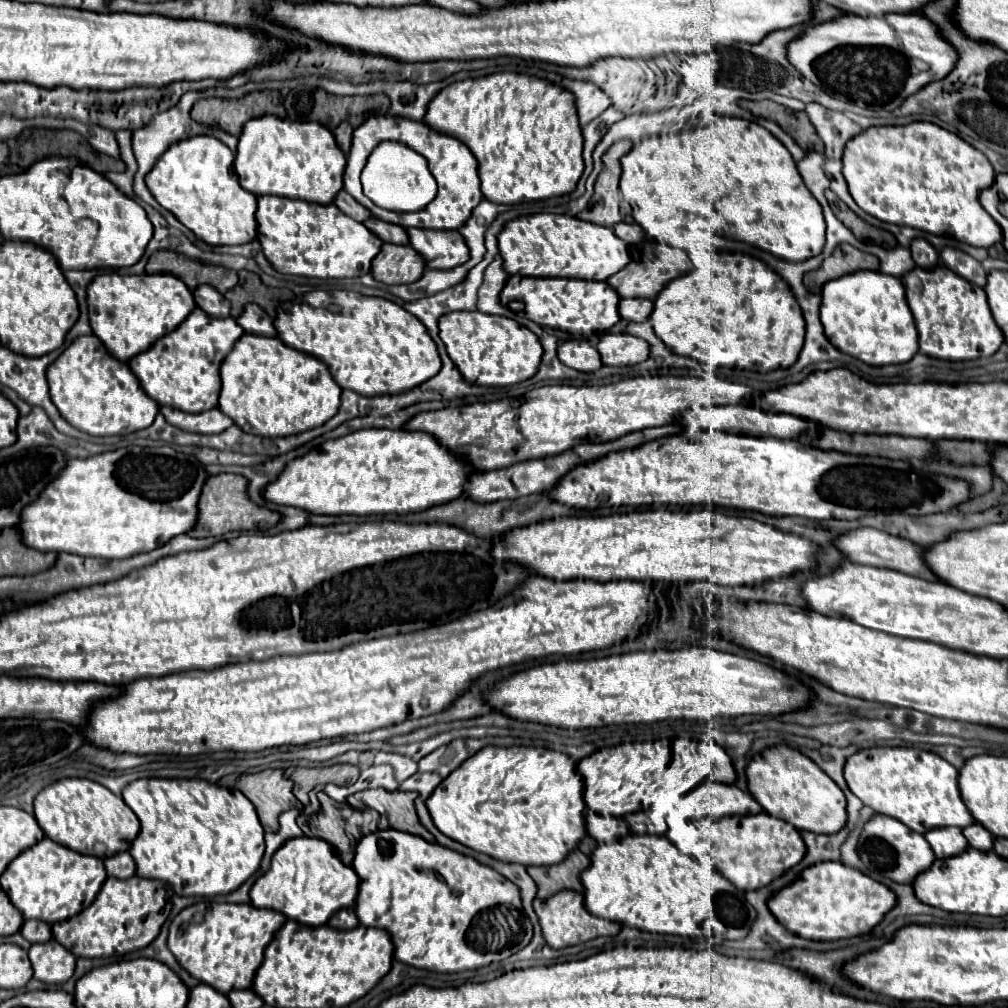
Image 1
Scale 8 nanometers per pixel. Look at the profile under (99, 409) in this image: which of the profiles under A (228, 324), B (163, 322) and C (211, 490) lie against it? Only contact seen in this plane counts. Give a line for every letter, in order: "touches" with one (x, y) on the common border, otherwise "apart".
A: touches (142, 386)
B: touches (107, 349)
C: apart

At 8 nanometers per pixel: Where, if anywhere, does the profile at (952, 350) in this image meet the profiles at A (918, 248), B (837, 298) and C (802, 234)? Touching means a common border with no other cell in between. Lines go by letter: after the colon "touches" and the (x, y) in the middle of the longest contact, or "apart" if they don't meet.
A: touches (928, 268)
B: touches (911, 313)
C: apart

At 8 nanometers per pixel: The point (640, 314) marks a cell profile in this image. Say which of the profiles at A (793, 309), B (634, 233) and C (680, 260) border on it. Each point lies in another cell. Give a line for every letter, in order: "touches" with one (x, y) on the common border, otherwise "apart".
A: touches (652, 309)
B: apart
C: touches (634, 297)

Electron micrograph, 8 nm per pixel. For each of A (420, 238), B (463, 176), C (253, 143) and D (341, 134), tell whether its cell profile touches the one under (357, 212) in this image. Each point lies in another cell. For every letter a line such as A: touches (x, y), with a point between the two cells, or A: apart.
A: apart
B: touches (357, 201)
C: touches (336, 195)
D: apart

